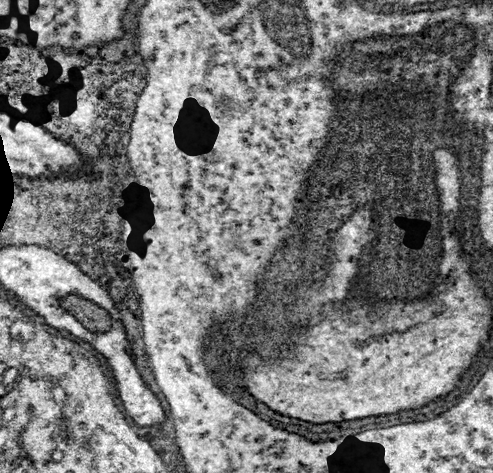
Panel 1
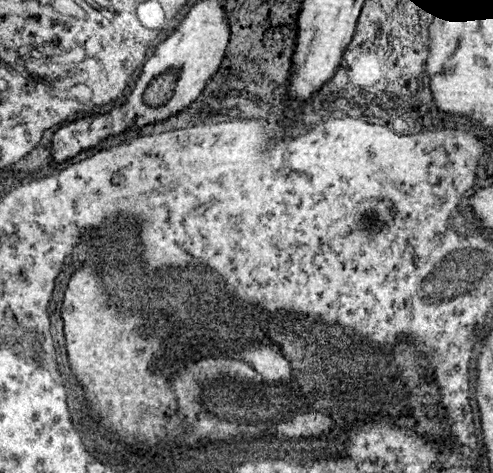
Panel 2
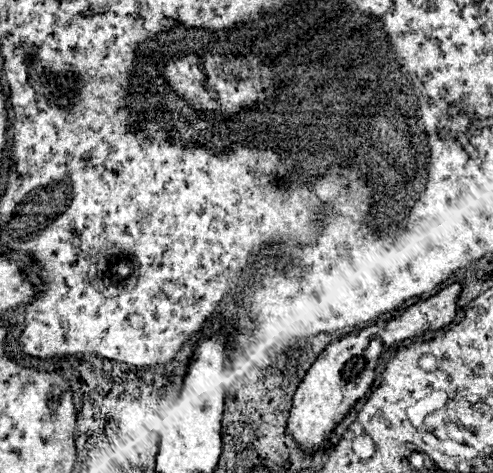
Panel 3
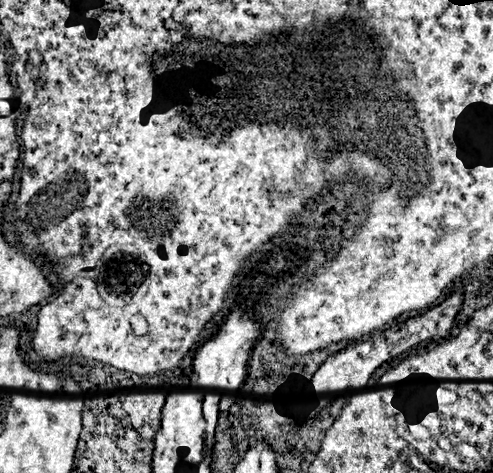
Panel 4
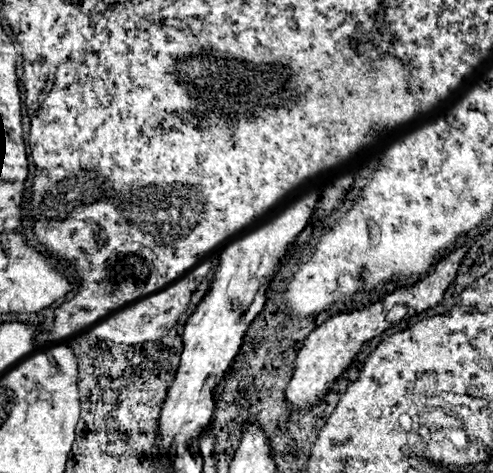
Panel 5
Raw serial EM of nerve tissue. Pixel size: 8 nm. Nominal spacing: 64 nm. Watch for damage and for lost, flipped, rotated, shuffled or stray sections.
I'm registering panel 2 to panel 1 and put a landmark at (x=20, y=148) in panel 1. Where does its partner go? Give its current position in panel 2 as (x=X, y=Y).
(x=331, y=8)

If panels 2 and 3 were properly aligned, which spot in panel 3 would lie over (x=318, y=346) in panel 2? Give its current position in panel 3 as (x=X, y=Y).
(x=162, y=137)

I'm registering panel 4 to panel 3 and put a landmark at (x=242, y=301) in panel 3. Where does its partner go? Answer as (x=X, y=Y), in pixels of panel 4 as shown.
(x=249, y=312)

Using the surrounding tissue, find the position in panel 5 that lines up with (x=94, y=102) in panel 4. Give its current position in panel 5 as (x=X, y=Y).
(x=100, y=104)

